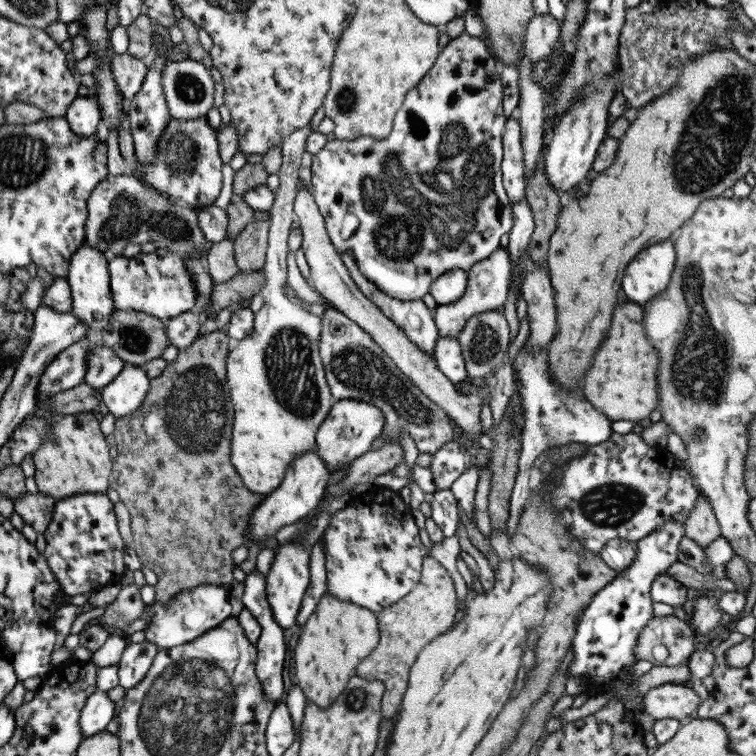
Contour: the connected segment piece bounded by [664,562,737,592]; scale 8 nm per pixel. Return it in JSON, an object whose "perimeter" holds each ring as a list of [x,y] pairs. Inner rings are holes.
{"perimeter":[[[681,562],[670,565],[664,573],[669,574],[674,580],[683,584],[686,588],[696,588],[697,590],[720,590],[720,592],[737,590],[737,586],[735,586],[734,582],[727,577],[700,574]]]}

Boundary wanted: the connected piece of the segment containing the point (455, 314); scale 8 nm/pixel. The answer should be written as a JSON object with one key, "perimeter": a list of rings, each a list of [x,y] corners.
{"perimeter":[[[500,246],[486,260],[474,264],[467,272],[469,274],[467,291],[457,301],[450,304],[437,305],[434,309],[433,317],[439,330],[439,336],[457,338],[460,331],[465,327],[466,321],[476,313],[502,312],[511,282],[510,256],[508,254],[507,247]]]}

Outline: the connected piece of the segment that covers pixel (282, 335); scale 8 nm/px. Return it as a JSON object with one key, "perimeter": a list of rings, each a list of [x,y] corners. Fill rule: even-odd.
{"perimeter":[[[308,124],[308,126],[288,135],[281,144],[283,163],[278,171],[279,187],[275,193],[273,205],[269,210],[271,213],[269,239],[265,266],[261,268],[265,276],[265,283],[260,292],[264,297],[264,304],[255,313],[252,332],[240,340],[238,349],[229,351],[226,359],[229,398],[234,404],[234,416],[236,416],[236,420],[233,422],[230,461],[246,488],[264,496],[271,494],[280,486],[288,468],[297,456],[314,448],[318,427],[328,416],[334,403],[319,355],[319,338],[322,330],[321,317],[302,309],[299,305],[294,305],[284,294],[284,288],[287,284],[287,251],[289,250],[287,240],[292,229],[292,222],[296,220],[293,206],[297,195],[299,168],[303,154],[306,152],[307,138],[313,132],[311,125]]]}

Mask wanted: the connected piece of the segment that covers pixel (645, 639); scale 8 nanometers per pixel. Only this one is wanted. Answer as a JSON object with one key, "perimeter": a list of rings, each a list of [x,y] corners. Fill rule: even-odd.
{"perimeter":[[[676,615],[654,616],[640,631],[633,653],[637,660],[647,660],[653,666],[676,666],[686,664],[694,646],[694,630]],[[666,646],[668,658],[656,660],[654,648]]]}

